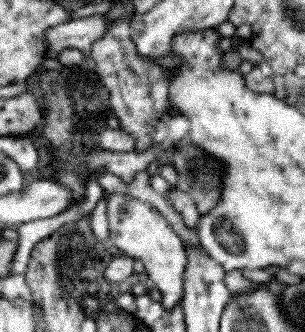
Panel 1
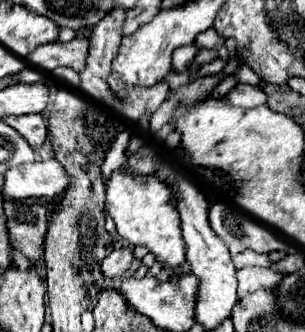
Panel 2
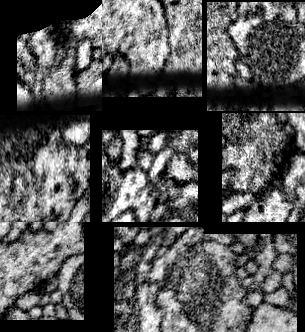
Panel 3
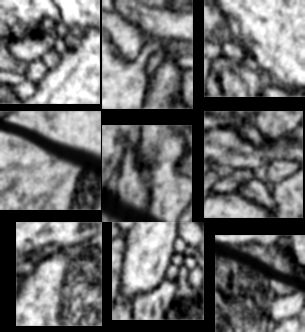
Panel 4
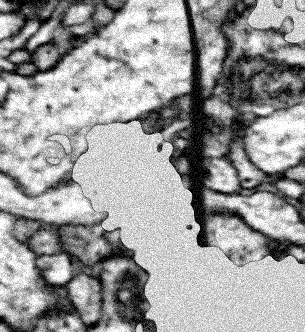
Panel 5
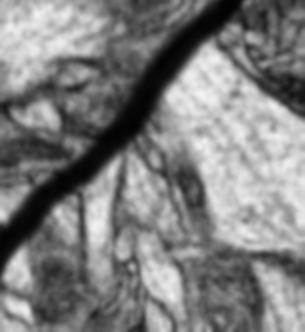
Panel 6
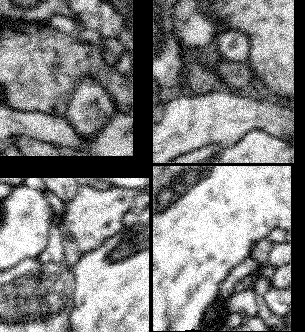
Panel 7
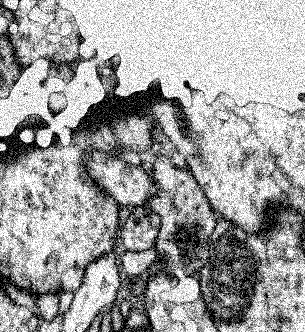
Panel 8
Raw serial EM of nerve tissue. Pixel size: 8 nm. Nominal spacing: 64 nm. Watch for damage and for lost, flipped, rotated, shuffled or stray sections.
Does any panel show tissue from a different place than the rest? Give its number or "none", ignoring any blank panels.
3

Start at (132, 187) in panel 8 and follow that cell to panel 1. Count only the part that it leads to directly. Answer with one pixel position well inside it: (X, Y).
(44, 198)

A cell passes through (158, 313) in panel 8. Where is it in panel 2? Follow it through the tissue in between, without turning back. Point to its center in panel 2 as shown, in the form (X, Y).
(139, 213)

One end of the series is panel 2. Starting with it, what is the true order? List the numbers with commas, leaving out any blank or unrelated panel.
2, 1, 4, 6, 7, 5, 8

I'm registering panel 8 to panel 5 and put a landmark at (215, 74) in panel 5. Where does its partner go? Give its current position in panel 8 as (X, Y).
(238, 231)

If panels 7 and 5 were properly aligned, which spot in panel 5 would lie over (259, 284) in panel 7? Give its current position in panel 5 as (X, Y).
(51, 32)

